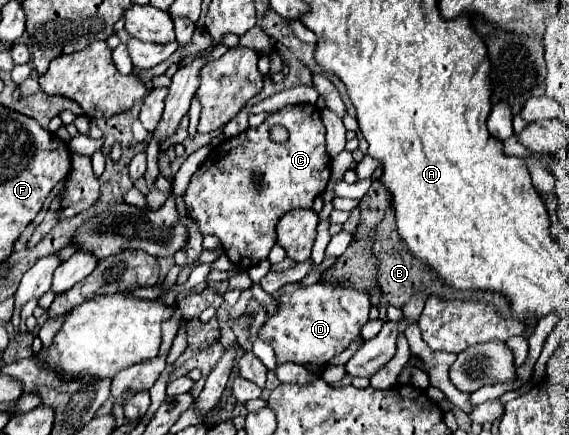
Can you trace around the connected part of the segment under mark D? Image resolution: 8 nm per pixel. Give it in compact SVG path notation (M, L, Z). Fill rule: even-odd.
M322 281L312 287L298 287L296 283L290 283L284 285L280 293L278 313L268 317L258 331L258 337L274 347L278 363L294 361L298 365L324 367L332 357L340 355L360 339L360 329L368 321L368 293L350 287L326 285Z

